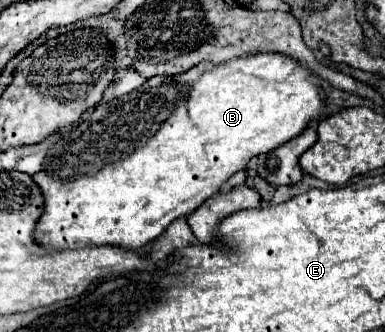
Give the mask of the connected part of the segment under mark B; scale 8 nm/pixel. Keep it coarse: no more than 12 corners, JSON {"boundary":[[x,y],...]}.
{"boundary":[[284,54],[104,102],[34,242],[138,250],[322,116]]}

